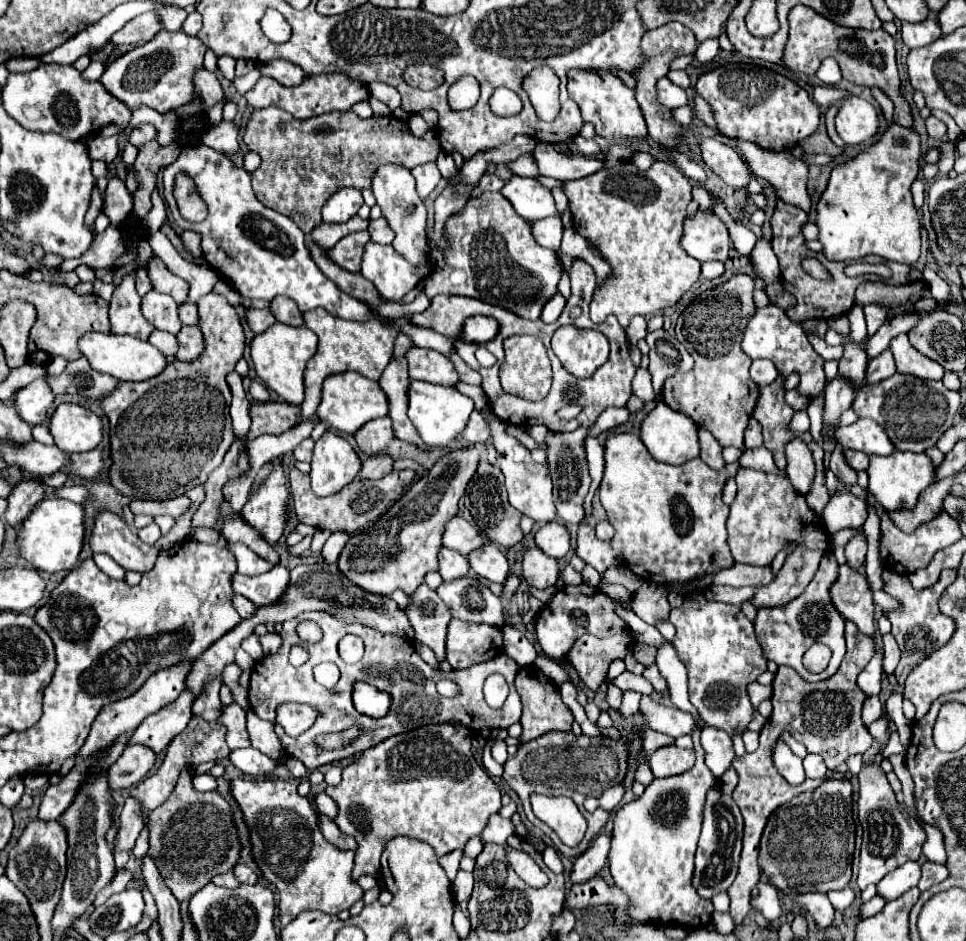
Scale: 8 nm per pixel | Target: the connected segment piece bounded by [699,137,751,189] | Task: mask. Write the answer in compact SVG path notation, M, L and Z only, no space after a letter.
M699 139L701 157L713 173L717 173L727 185L745 189L751 181L751 173L745 167L745 161L725 143L717 139Z

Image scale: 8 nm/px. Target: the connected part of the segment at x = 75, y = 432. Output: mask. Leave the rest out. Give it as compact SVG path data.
M63 403L55 409L49 429L55 445L65 453L91 451L103 439L101 419L93 411L71 403Z

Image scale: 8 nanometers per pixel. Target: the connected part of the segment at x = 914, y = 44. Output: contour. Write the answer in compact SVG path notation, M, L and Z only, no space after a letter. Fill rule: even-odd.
M933 15L933 19L925 19L923 23L903 23L901 27L901 35L903 35L903 41L909 49L917 49L917 47L923 47L923 45L929 45L933 43L935 39L939 39L943 33L941 33L941 27L939 27L939 21L937 21L937 15Z

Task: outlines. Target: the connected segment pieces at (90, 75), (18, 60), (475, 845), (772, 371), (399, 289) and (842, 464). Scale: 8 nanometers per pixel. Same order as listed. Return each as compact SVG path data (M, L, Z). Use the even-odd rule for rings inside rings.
M91 61L91 65L85 69L85 71L81 71L81 75L83 75L83 79L87 79L87 81L95 81L95 79L99 79L99 75L105 71L105 65L103 63L99 63L99 61Z
M13 57L9 61L5 61L5 67L9 73L19 73L19 71L33 71L41 65L39 59L33 57Z
M475 835L473 839L467 841L467 845L465 845L465 855L467 855L467 857L477 857L477 855L481 853L481 849L483 849L483 839L481 839L481 835Z
M755 359L755 361L751 363L751 379L753 379L759 387L765 387L765 385L773 383L777 375L779 375L779 371L773 367L771 361Z
M369 241L363 253L361 275L369 279L377 287L377 291L389 301L399 301L401 297L405 297L431 271L433 265L429 261L427 265L413 267L391 245Z
M837 443L835 451L831 455L831 463L829 463L831 471L843 481L843 483L857 483L857 473L847 465L845 457L843 457L843 445Z

